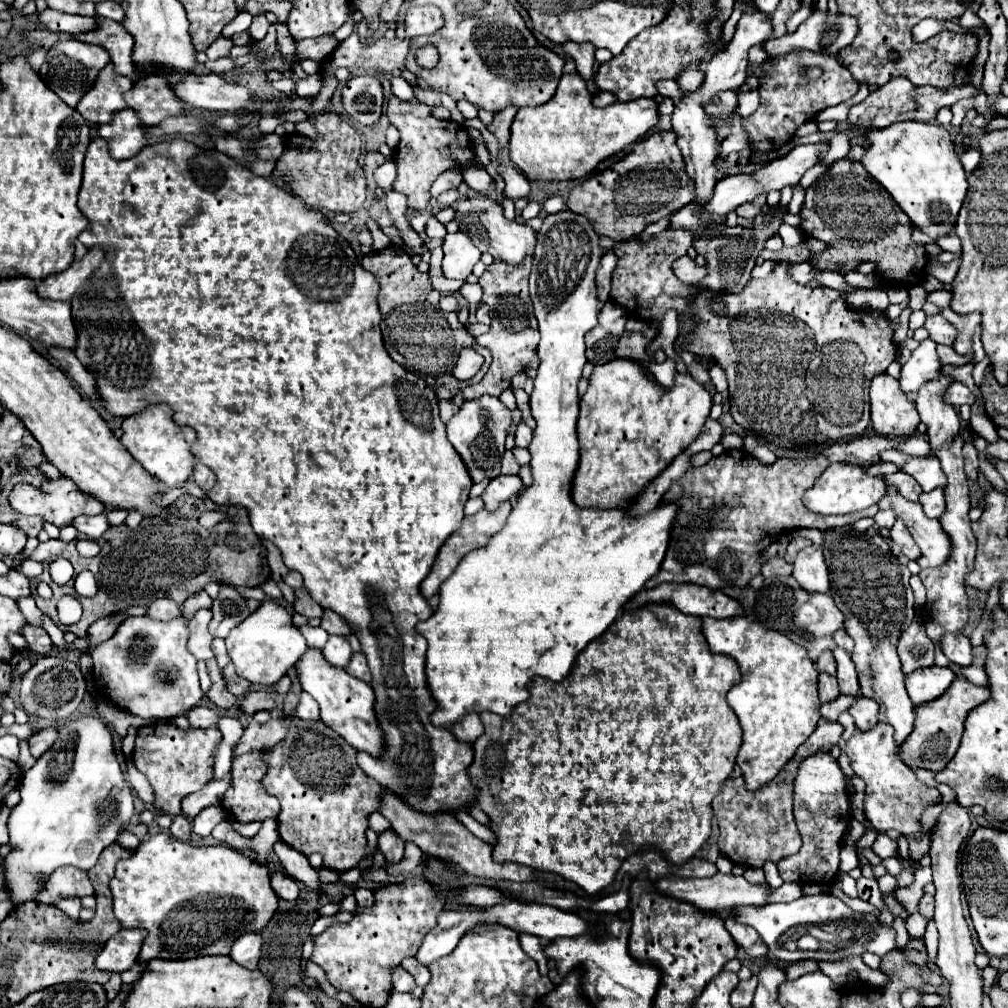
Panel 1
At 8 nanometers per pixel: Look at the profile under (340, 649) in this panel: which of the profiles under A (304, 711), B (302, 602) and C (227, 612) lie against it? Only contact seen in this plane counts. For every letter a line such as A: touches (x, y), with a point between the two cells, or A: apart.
A: apart
B: apart
C: apart

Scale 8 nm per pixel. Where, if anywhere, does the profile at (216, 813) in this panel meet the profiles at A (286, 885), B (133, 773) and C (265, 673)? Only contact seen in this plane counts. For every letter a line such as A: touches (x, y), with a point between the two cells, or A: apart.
A: apart
B: apart
C: apart

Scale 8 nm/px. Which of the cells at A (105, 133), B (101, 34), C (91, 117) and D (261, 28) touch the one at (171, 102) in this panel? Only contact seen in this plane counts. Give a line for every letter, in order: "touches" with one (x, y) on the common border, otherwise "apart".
A: touches (135, 114)
B: touches (148, 75)
C: touches (125, 92)
D: apart

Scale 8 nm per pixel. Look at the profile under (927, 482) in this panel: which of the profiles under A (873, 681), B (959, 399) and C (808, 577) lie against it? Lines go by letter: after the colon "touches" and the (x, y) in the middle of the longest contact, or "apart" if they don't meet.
A: apart
B: apart
C: apart

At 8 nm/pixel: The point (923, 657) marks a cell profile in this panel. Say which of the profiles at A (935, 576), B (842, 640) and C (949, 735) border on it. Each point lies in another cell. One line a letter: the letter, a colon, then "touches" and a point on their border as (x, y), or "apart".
A: touches (926, 631)
B: apart
C: apart

